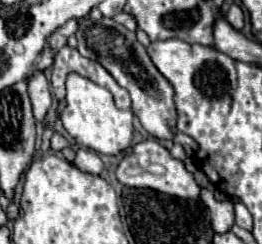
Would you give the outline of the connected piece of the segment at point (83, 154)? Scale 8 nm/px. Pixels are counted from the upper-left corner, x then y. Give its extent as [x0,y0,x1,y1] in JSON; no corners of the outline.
[73,149,105,175]

